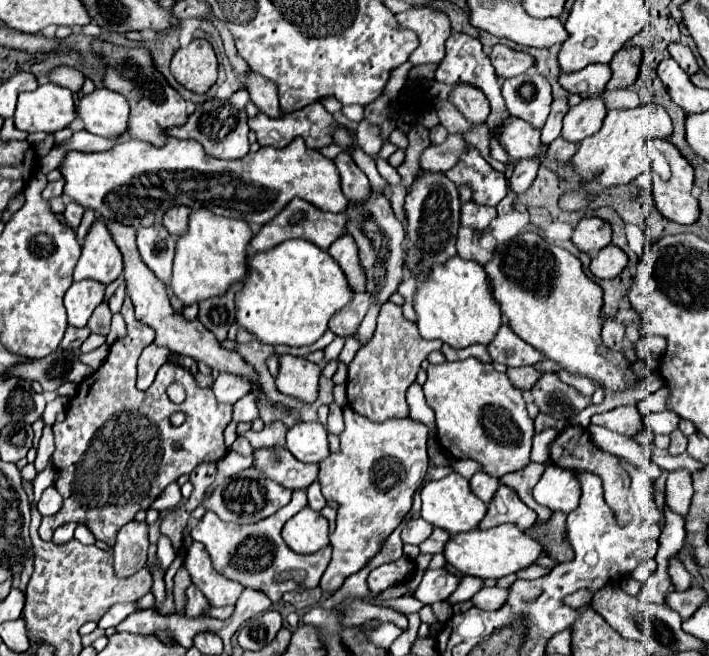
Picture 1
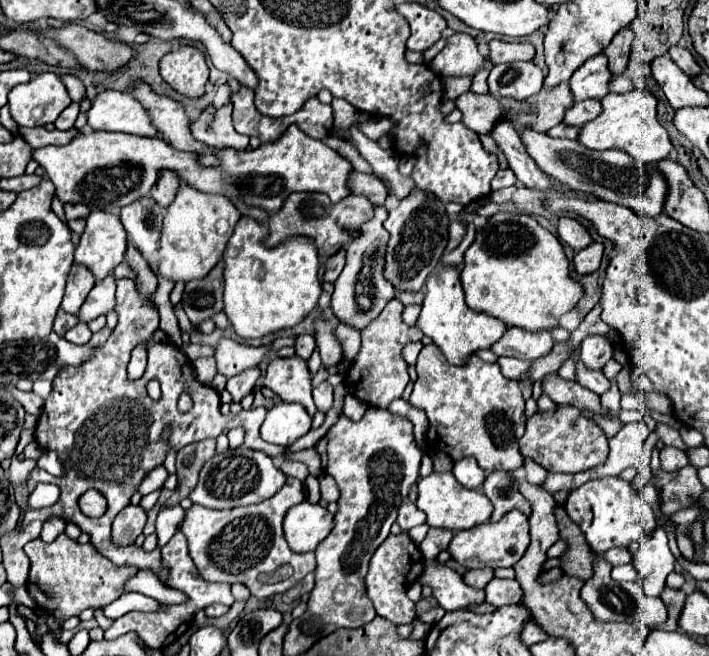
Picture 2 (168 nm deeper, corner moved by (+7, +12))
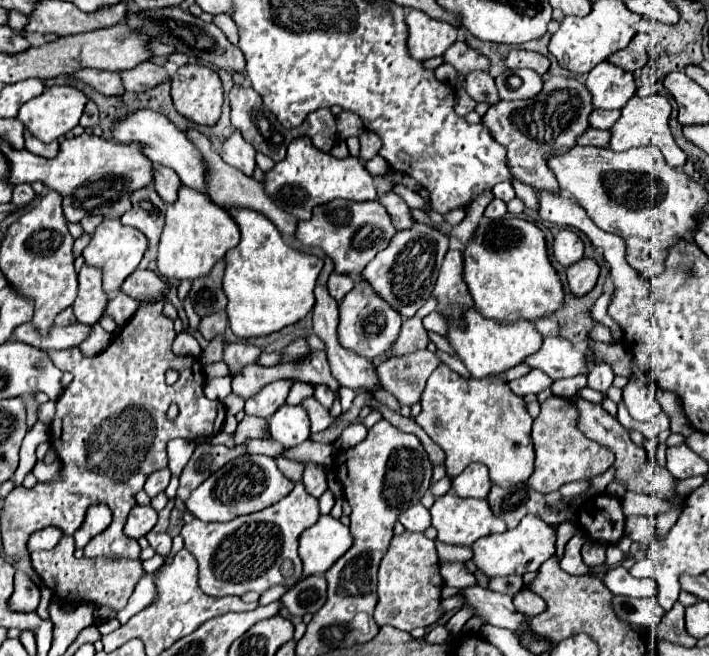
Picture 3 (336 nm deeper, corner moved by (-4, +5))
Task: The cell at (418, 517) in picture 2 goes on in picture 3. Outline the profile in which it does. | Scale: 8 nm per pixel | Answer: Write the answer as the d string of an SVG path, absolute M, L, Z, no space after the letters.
M417 503L417 505L409 507L407 511L403 511L399 521L405 525L407 531L425 531L427 527L431 527L429 509L425 509L421 503Z

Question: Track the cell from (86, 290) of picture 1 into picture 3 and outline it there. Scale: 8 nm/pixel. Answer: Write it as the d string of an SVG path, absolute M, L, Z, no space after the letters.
M83 265L79 271L79 295L73 303L73 311L77 321L85 325L93 325L103 315L109 297L101 287L101 271L89 265Z

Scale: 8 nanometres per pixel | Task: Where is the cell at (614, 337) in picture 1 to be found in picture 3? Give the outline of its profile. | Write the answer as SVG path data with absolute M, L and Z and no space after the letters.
M601 361L601 363L595 363L595 365L593 365L593 369L589 371L587 379L589 379L589 387L593 387L593 389L597 389L597 391L605 393L605 391L611 387L611 383L613 383L615 375L613 375L611 365Z

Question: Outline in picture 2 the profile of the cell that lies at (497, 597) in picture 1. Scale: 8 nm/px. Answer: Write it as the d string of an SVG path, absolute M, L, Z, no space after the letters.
M494 578L486 588L486 602L492 606L508 606L508 604L520 604L522 602L522 588L516 580L500 580Z

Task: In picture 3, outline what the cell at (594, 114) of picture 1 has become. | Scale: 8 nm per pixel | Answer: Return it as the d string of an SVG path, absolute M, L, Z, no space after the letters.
M595 109L589 115L589 127L593 129L611 129L613 123L619 119L619 111L605 111L605 109Z

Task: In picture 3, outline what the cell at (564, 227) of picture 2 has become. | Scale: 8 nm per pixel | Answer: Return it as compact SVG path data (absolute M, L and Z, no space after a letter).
M563 229L555 235L555 243L553 243L553 255L557 257L557 261L565 267L573 265L575 261L583 259L585 253L585 245L579 239L579 235L573 229Z

